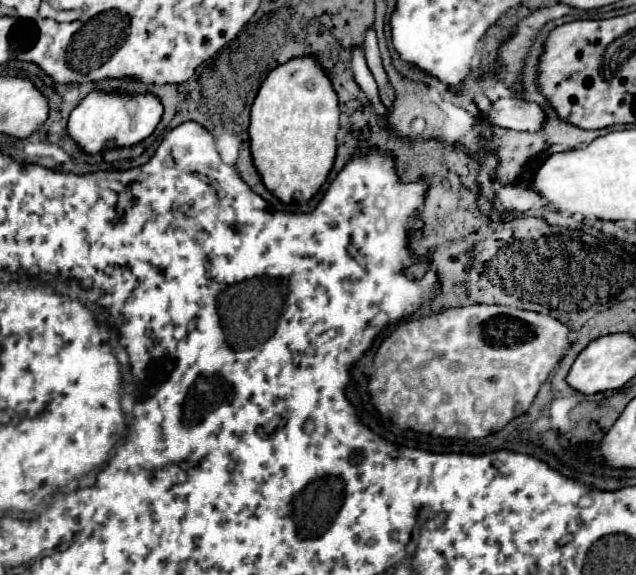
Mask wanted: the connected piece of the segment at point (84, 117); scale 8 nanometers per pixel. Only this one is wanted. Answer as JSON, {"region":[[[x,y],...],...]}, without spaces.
{"region":[[[92,91],[82,99],[82,103],[70,113],[68,133],[72,141],[88,155],[98,155],[108,149],[134,147],[150,137],[162,119],[162,103],[154,95],[120,97],[102,91]]]}

